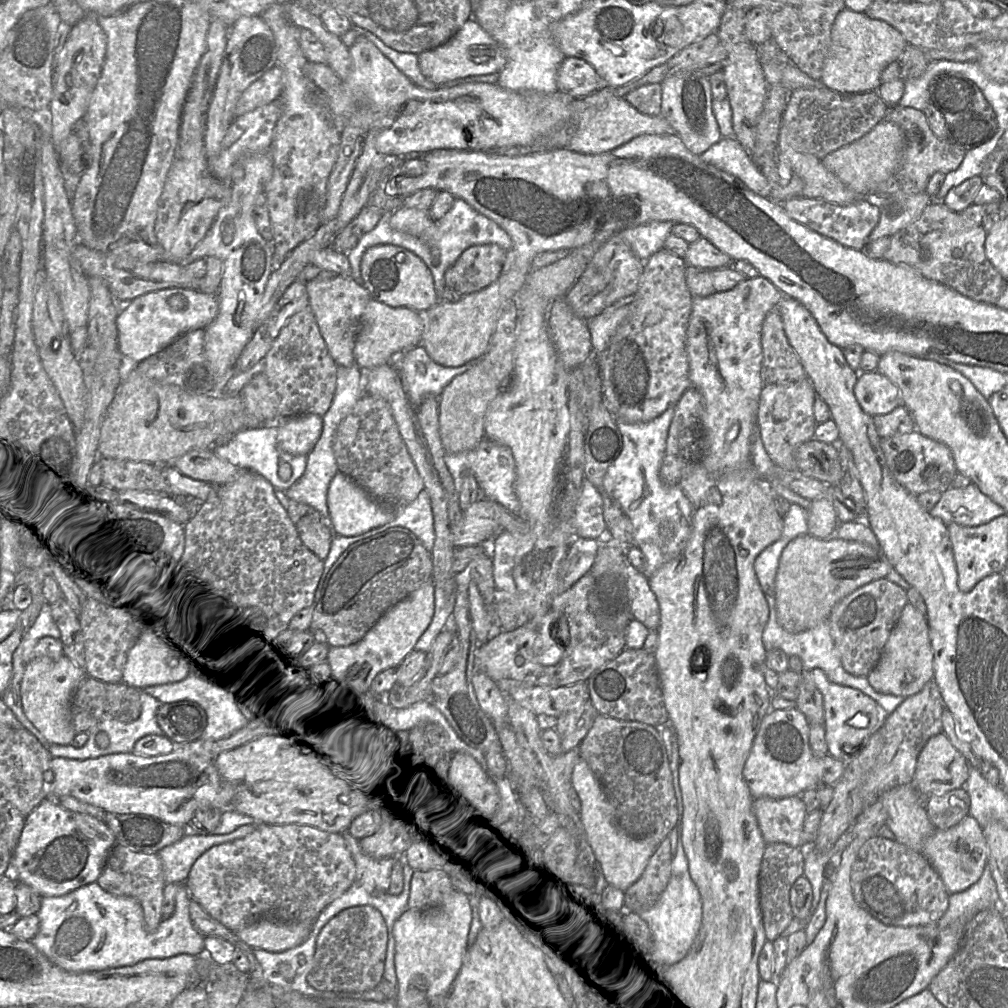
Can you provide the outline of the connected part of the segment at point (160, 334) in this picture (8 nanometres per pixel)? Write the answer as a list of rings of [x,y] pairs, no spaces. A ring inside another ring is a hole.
[[[165,288],[141,295],[124,305],[117,318],[119,351],[124,357],[140,363],[184,333],[206,329],[215,320],[218,312],[217,296],[199,290]]]

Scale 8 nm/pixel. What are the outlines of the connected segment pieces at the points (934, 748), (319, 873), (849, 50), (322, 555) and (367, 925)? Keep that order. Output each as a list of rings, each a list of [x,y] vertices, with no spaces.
[[[943,733],[931,737],[919,753],[912,785],[922,797],[961,788],[970,765]]]
[[[258,824],[254,831],[244,838],[213,846],[203,853],[192,865],[185,885],[191,899],[195,900],[212,918],[227,929],[236,932],[262,917],[270,917],[284,922],[314,921],[325,907],[340,897],[352,885],[355,876],[355,861],[340,833],[330,833],[309,825],[300,824]]]
[[[845,7],[832,25],[829,52],[820,81],[829,90],[841,94],[877,91],[882,71],[891,62],[899,61],[906,46],[907,41],[901,33],[885,21]]]
[[[304,517],[295,524],[302,543],[322,561],[327,557],[331,542],[332,531],[321,520],[313,521]]]
[[[355,906],[341,911],[321,929],[314,954],[313,968],[307,976],[310,986],[318,991],[362,993],[372,990],[383,980],[388,932],[382,914],[372,906]]]

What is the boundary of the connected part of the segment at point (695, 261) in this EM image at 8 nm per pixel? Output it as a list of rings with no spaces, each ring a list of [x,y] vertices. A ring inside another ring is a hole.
[[[703,237],[689,244],[684,259],[689,266],[707,270],[727,267],[734,262],[728,255]]]

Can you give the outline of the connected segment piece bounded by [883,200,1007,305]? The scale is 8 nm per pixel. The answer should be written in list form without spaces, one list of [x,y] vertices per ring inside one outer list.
[[[933,200],[916,221],[890,237],[883,258],[895,264],[907,264],[925,278],[944,284],[967,298],[995,305],[1007,281],[986,257],[986,234],[980,224],[965,220],[941,200]]]

